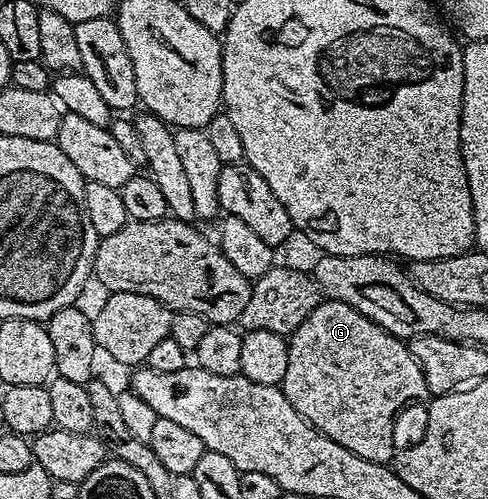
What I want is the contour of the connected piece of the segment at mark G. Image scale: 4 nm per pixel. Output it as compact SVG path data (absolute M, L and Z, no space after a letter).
M325 299L315 309L315 313L311 313L311 317L307 317L307 321L303 321L303 325L299 325L299 329L295 329L293 334L288 336L289 352L287 353L287 373L283 373L283 381L280 389L287 397L287 401L291 401L291 405L302 417L310 423L316 434L335 441L335 445L343 445L343 449L347 449L351 453L355 453L355 457L363 457L363 461L375 461L376 463L392 464L395 450L392 443L392 431L395 429L395 421L397 414L407 406L420 404L422 401L430 398L427 389L427 381L423 377L423 369L415 361L415 357L409 352L408 346L396 335L387 333L379 325L375 325L375 321L371 321L367 317L363 317L363 313L359 313L359 309L351 309L351 305L347 305L343 301L335 301L334 299Z

